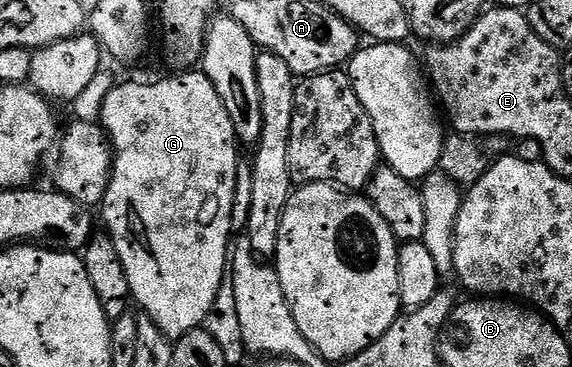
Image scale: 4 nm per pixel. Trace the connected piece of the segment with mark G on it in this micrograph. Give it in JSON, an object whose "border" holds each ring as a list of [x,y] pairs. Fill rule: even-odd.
{"border":[[[189,69],[183,73],[169,74],[169,79],[160,79],[157,83],[124,83],[121,87],[116,87],[104,99],[104,104],[100,107],[99,122],[102,124],[105,131],[108,132],[108,140],[112,143],[112,180],[106,189],[106,197],[102,204],[102,212],[104,211],[104,223],[106,226],[106,234],[114,241],[114,249],[118,249],[118,257],[122,261],[122,269],[126,269],[126,281],[130,281],[130,289],[132,290],[131,298],[140,307],[144,307],[143,314],[147,318],[152,319],[158,329],[162,329],[162,333],[166,338],[173,341],[181,339],[186,333],[197,330],[205,322],[207,315],[210,313],[211,306],[214,305],[215,298],[218,297],[218,291],[223,283],[223,271],[227,268],[227,245],[233,238],[231,229],[231,210],[234,208],[235,183],[236,183],[236,164],[238,155],[236,155],[236,147],[238,148],[238,140],[234,133],[234,121],[230,121],[230,113],[226,113],[226,105],[222,105],[222,97],[218,97],[218,89],[214,89],[211,81],[205,77],[199,70]]]}

